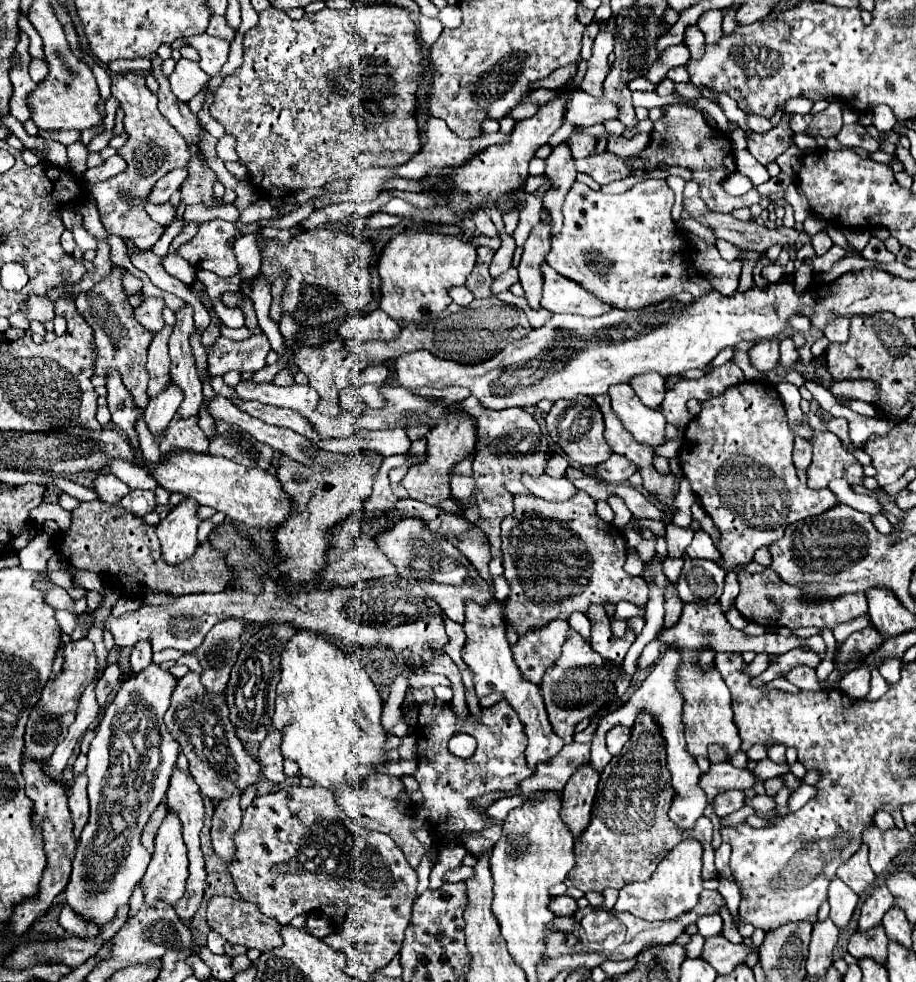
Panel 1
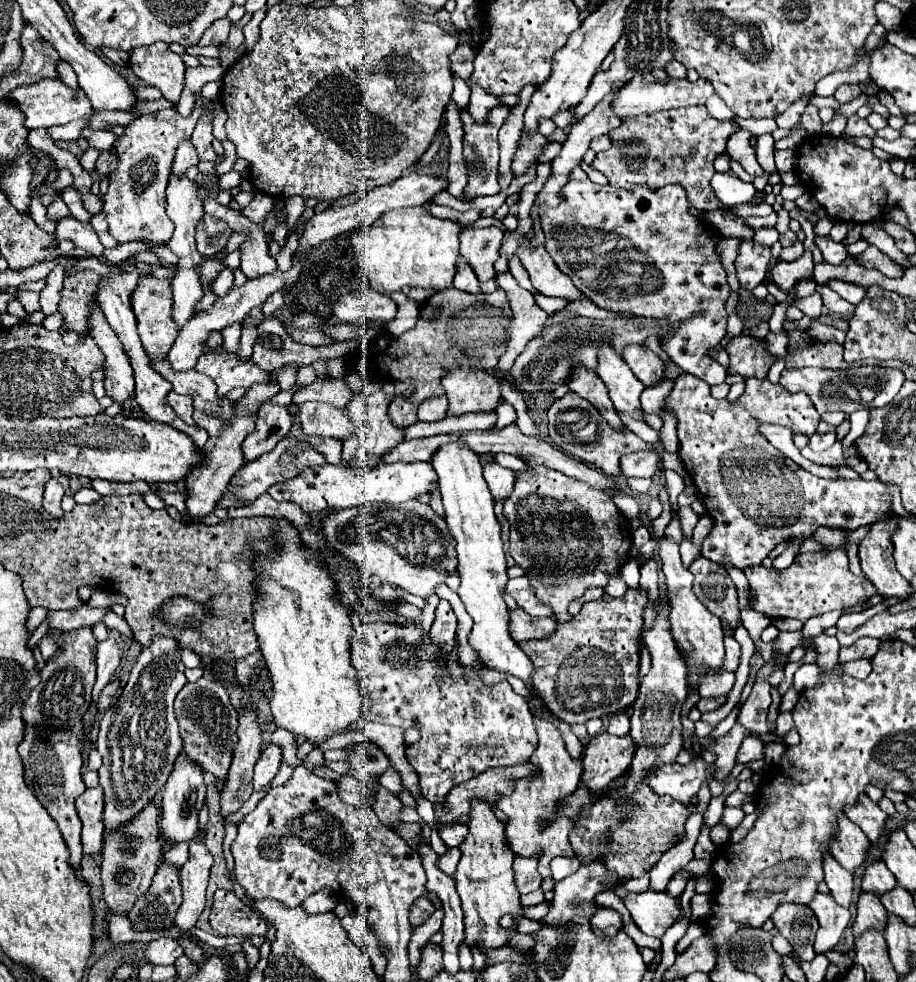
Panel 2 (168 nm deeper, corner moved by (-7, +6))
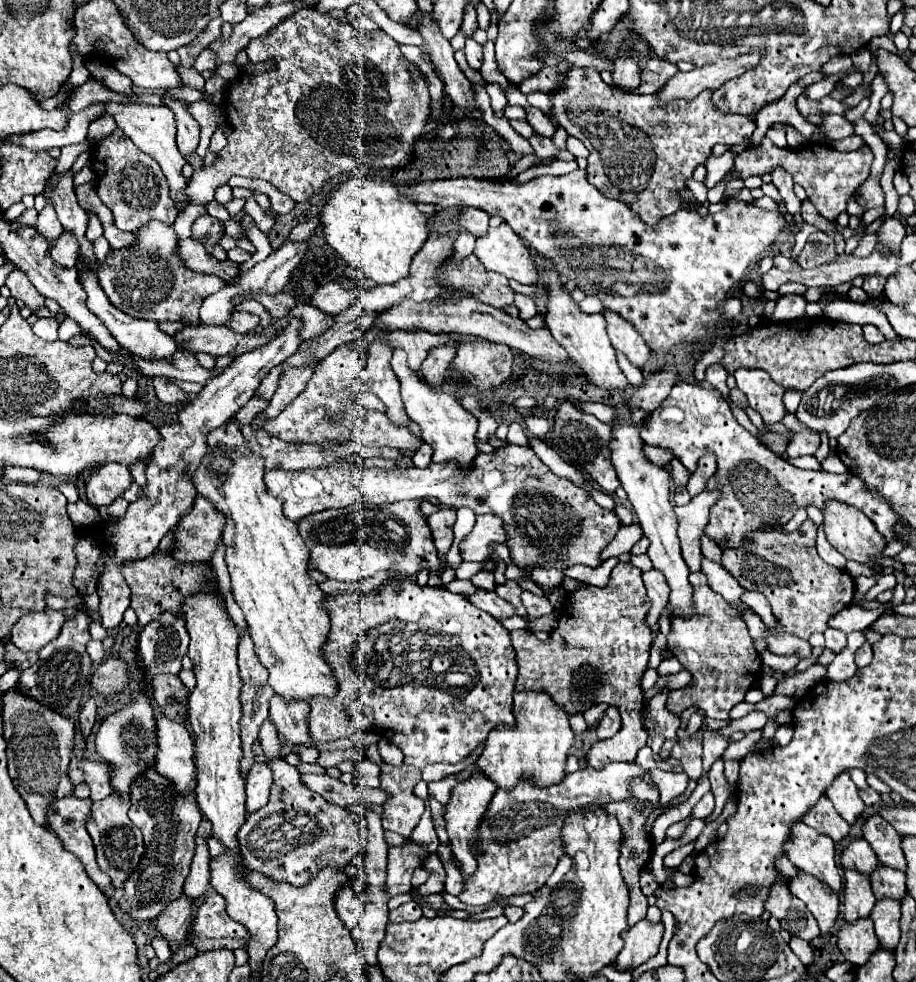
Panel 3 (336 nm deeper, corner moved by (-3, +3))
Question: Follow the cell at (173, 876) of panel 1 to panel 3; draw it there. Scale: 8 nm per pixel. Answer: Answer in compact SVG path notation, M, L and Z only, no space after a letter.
M163 712L157 716L155 768L173 780L179 794L195 790L193 738L183 720L173 720Z

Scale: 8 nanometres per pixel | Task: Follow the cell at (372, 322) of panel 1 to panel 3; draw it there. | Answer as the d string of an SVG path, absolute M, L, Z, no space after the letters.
M329 282L329 284L319 286L319 290L309 300L309 304L313 304L315 308L319 308L325 314L333 314L335 316L335 314L343 312L345 308L349 308L351 300L357 298L357 296L359 296L359 292L345 290L345 288L337 286L335 282Z

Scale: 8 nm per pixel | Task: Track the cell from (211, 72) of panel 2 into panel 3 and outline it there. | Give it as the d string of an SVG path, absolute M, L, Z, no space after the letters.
M105 102L105 114L111 114L117 120L117 126L139 146L141 152L149 154L153 160L159 162L163 174L169 180L171 186L171 198L183 202L185 206L189 204L187 196L185 196L185 188L187 188L187 180L181 174L181 168L185 164L181 152L177 150L175 144L175 116L173 112L167 112L165 106L139 106L139 104L115 104L115 102Z

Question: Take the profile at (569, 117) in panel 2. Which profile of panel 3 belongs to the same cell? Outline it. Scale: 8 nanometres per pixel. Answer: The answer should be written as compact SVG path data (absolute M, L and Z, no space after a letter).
M531 92L531 94L527 94L527 102L531 106L541 108L549 116L549 112L551 112L551 100L549 100L549 96L545 92Z

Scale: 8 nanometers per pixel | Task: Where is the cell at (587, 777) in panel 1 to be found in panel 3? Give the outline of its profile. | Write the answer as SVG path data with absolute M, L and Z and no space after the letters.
M617 564L609 576L605 588L581 586L575 594L565 596L565 604L559 614L559 626L551 632L547 642L539 642L529 630L511 632L511 642L517 652L519 676L515 688L545 688L565 712L577 714L597 702L595 694L611 698L611 704L619 708L623 724L615 738L599 740L587 752L587 766L605 768L611 762L633 762L637 752L647 744L647 730L641 720L643 692L639 678L645 672L651 650L651 628L647 624L647 612L651 600L645 594L641 570L633 564Z

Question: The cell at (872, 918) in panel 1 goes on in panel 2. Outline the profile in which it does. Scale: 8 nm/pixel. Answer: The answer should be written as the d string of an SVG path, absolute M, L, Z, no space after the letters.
M877 861L873 865L869 865L863 873L863 893L871 893L871 895L885 895L889 893L893 887L897 885L893 873L885 867L883 861Z

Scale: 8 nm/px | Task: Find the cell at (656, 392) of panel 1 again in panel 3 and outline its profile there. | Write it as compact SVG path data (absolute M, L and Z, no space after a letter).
M603 310L605 322L607 322L607 334L613 344L613 348L621 350L635 366L643 366L649 360L649 346L645 344L643 336L633 328L629 320L619 316L617 312Z

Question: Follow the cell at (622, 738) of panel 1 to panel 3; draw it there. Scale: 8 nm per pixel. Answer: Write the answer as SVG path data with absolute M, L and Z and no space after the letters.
M609 706L607 708L607 712L603 714L603 718L599 720L599 724L597 724L597 738L599 740L605 740L605 738L611 738L611 736L615 736L615 732L619 730L619 726L621 726L621 716L619 716L619 710L617 708L613 708L613 706Z

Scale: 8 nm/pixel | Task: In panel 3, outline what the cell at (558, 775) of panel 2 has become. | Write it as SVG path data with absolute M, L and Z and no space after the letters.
M515 690L513 694L515 724L499 724L489 732L481 758L471 770L481 770L499 788L513 788L521 776L535 786L557 784L565 776L565 760L573 746L573 730L569 726L569 714L543 690Z

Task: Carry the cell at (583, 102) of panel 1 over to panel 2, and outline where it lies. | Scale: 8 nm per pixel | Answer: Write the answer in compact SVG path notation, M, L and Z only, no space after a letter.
M651 73L647 75L635 75L631 81L627 81L621 91L615 95L611 103L611 111L625 119L625 117L637 117L643 113L655 113L659 109L673 109L673 107L687 107L687 105L705 105L705 101L711 97L711 85L705 79L699 79L695 83L689 83L687 79L671 79L667 85L661 85L655 81Z

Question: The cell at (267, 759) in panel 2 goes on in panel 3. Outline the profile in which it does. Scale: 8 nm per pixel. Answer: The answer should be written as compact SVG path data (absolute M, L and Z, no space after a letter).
M255 764L247 774L247 802L245 810L255 812L263 808L269 800L269 788L271 788L271 772L269 768L263 768L265 764Z

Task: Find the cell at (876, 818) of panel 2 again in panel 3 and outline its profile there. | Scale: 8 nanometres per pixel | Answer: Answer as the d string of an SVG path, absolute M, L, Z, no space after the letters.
M841 772L833 782L831 786L827 788L825 796L835 804L835 810L849 822L853 824L857 818L863 816L863 810L865 810L865 804L863 800L859 798L859 790L857 786L853 784L851 776L847 772Z

